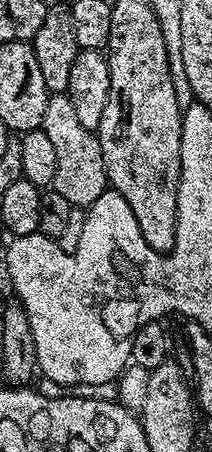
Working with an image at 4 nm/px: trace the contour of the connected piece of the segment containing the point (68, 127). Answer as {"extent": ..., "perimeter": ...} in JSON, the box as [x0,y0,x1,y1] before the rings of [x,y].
{"extent":[40,94,108,208],"perimeter":[[[50,94],[47,97],[40,128],[56,147],[56,176],[52,189],[60,192],[60,196],[64,196],[64,200],[68,200],[68,204],[75,208],[93,204],[108,188],[104,152],[100,148],[97,133],[80,124],[69,94]]]}

